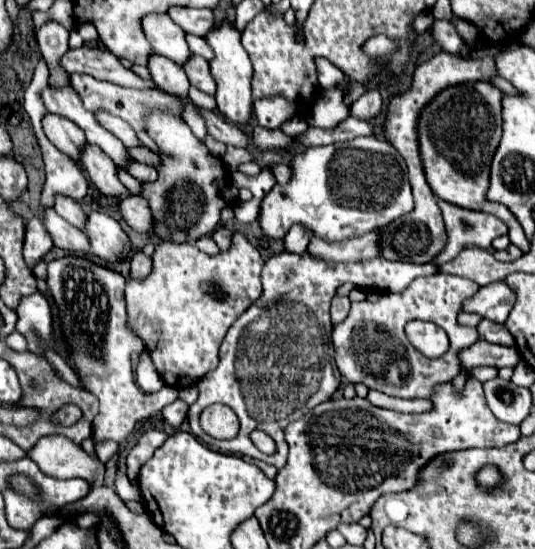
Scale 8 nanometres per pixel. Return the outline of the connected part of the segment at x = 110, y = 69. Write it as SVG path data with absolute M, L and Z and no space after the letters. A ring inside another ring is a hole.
M87 43L79 49L71 49L63 55L61 65L69 73L87 73L95 79L109 81L121 87L135 87L135 89L151 89L153 83L141 79L137 73L127 69L119 57L115 57L111 51L103 49L101 43Z

